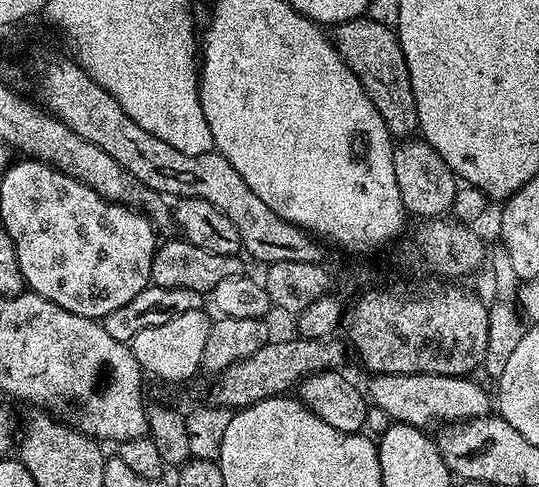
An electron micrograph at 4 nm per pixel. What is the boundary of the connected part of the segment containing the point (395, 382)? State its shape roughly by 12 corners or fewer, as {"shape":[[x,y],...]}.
{"shape":[[370,375],[367,400],[390,421],[473,420],[491,412],[476,379]]}

